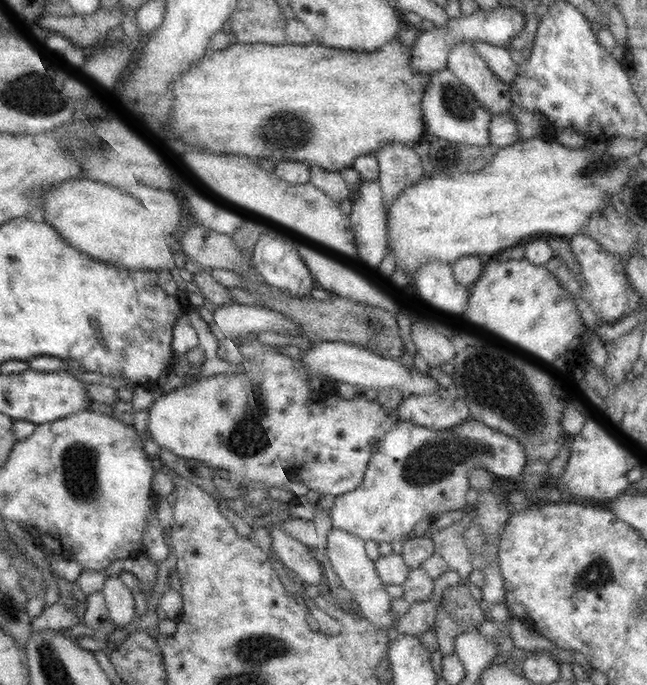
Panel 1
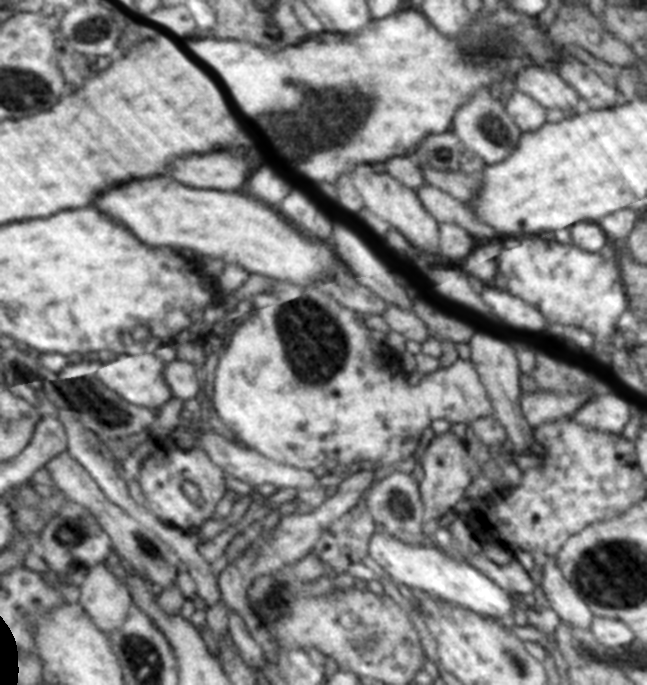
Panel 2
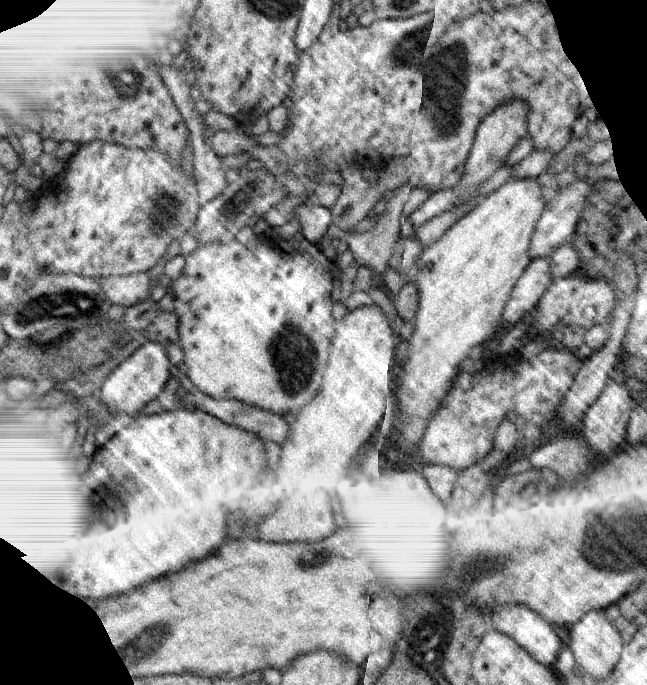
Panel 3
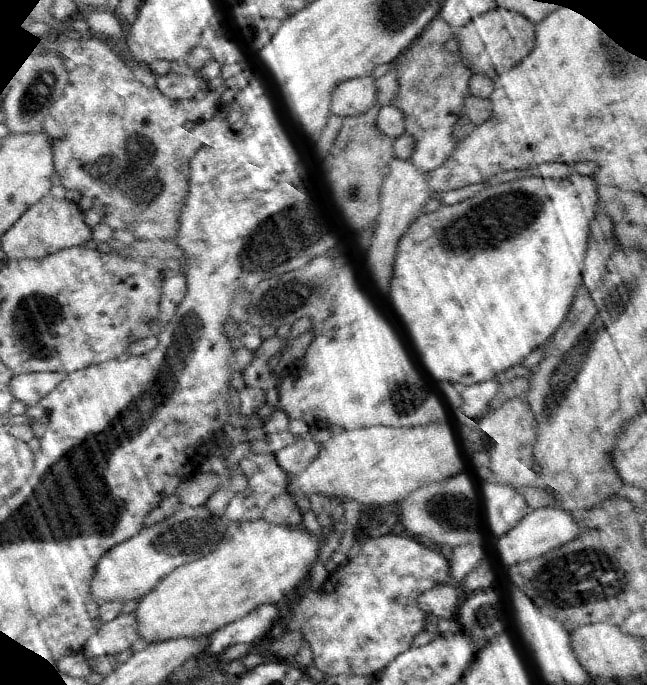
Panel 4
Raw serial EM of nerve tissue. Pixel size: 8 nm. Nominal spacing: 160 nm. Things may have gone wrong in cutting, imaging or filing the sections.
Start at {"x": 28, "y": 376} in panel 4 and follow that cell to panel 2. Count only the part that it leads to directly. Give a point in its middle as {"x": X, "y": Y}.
{"x": 425, "y": 569}

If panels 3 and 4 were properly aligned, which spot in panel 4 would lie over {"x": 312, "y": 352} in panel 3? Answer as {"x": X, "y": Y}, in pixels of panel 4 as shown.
{"x": 390, "y": 402}

